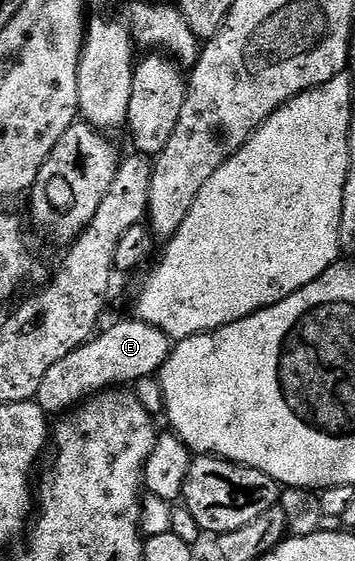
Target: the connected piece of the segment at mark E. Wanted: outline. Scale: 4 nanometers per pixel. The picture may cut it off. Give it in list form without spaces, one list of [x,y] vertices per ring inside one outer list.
[[[135,317],[124,319],[103,331],[104,328],[88,342],[74,349],[74,353],[62,357],[62,361],[56,365],[50,365],[46,377],[42,377],[42,385],[38,385],[35,398],[45,413],[67,412],[93,393],[117,385],[132,385],[142,377],[156,375],[168,360],[174,346],[173,340],[166,333]]]

